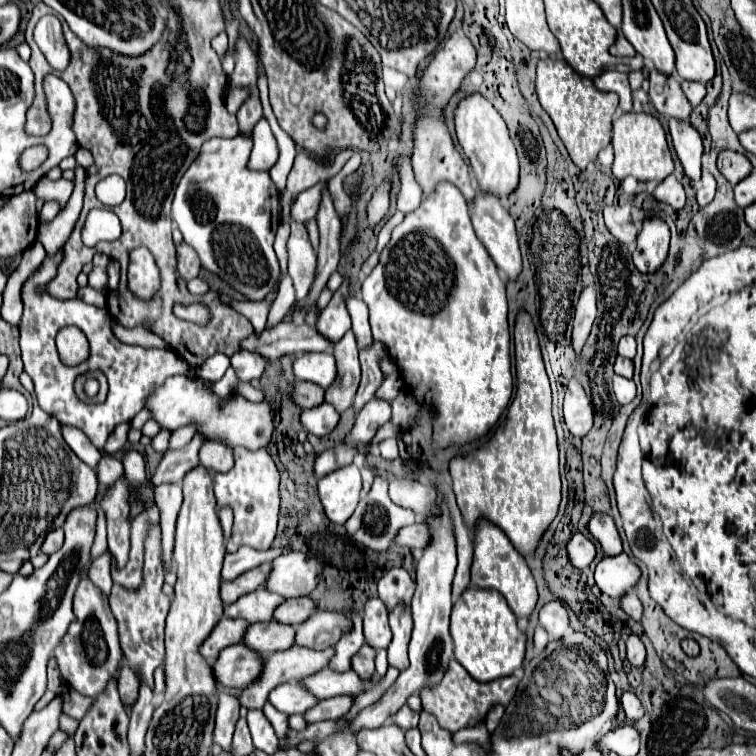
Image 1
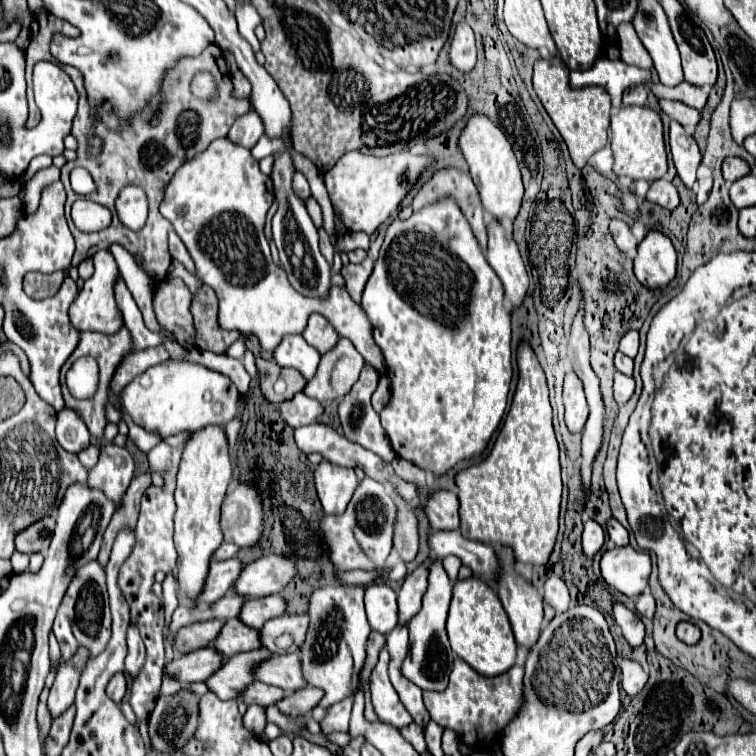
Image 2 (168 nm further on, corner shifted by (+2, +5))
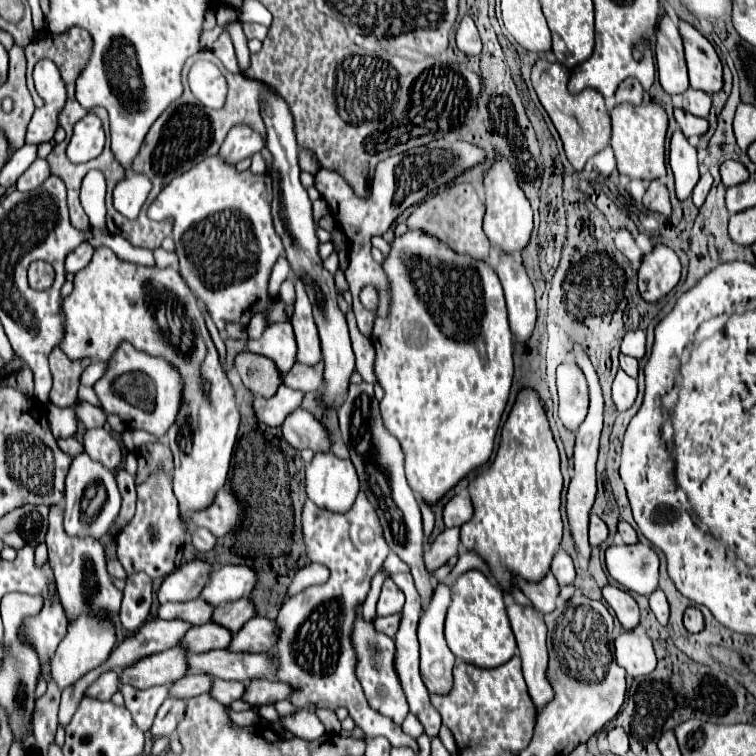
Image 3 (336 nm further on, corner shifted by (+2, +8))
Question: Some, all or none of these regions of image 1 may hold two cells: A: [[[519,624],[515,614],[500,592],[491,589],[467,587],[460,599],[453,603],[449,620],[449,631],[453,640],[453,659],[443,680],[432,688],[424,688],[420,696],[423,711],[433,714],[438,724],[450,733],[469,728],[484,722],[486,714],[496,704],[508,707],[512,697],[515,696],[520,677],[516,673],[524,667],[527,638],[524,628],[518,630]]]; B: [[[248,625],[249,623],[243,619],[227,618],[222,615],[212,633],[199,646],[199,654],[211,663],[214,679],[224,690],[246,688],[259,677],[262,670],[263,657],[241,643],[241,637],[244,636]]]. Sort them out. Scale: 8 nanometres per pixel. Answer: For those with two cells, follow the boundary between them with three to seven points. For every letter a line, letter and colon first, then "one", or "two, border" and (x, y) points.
A: two, border (454, 657), (474, 678), (482, 682), (515, 674)
B: two, border (240, 643), (224, 647), (212, 663)

